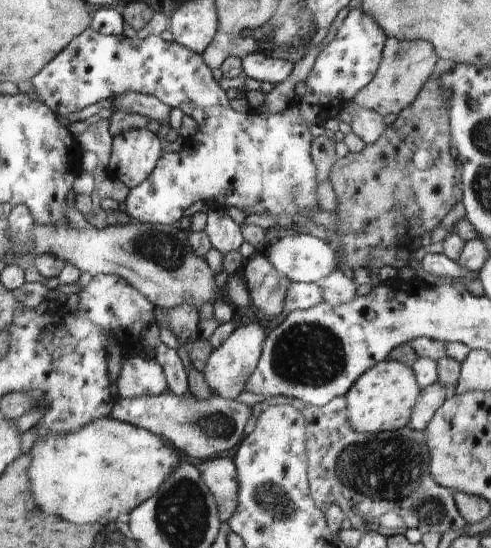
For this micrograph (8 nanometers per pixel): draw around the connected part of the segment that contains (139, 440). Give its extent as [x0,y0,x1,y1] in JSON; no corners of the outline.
[28,417,180,526]

